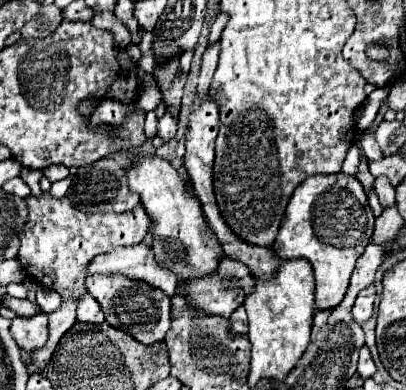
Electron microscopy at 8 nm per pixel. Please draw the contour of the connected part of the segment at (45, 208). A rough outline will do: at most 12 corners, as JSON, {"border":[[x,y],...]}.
{"border":[[49,192],[25,198],[27,278],[83,298],[87,266],[143,242],[143,204],[85,214]]}

